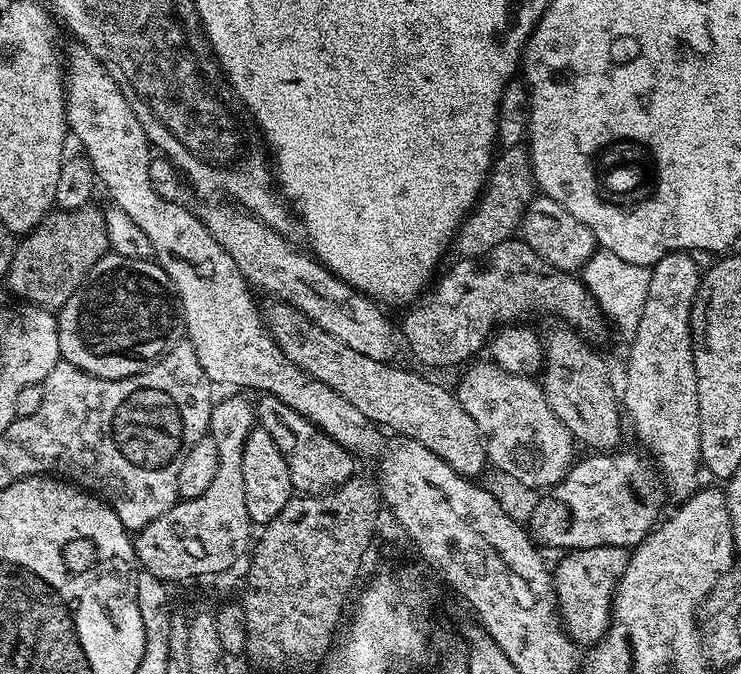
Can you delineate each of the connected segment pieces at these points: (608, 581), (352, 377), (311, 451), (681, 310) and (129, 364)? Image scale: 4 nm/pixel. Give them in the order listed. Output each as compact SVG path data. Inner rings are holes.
M594 546L569 551L554 568L556 607L568 636L577 646L591 646L606 634L612 620L612 597L628 565L630 552L618 546Z
M272 302L262 315L274 342L310 378L338 390L350 406L354 406L373 424L389 428L392 434L414 442L422 442L426 450L434 450L460 476L476 478L488 464L483 438L473 418L462 408L451 387L443 388L416 372L395 368L395 363L384 363L358 354L345 343L328 334L306 316L289 305Z
M267 394L261 395L254 404L259 427L264 428L281 451L293 489L300 494L319 494L330 492L333 488L352 479L357 471L357 461L353 453L346 451L338 442L334 442L318 426L314 426L298 410L290 410L286 402ZM356 468L356 469L355 469Z
M681 250L679 252L667 252L662 259L660 259L659 262L657 262L654 265L651 265L652 273L650 274L650 288L646 292L646 300L645 300L645 306L642 307L642 316L641 321L638 322L638 328L637 332L634 334L634 336L630 340L630 346L632 346L632 349L628 352L628 369L624 372L624 392L622 388L622 408L623 411L626 413L627 419L628 416L630 419L632 419L632 428L634 431L636 431L636 436L638 439L640 439L639 447L643 449L645 453L649 457L654 458L654 463L662 477L662 483L666 489L667 495L669 497L672 496L674 499L676 499L676 502L683 502L688 499L689 496L693 496L698 491L698 483L696 484L696 479L699 478L700 472L702 476L702 465L700 463L700 423L698 422L698 378L696 377L696 357L697 353L695 351L692 352L692 303L697 303L698 300L698 293L700 292L700 281L702 279L702 268L699 268L698 265L696 265L697 257L695 255L689 254L687 251Z
M115 254L104 256L93 266L78 290L74 290L72 297L59 309L56 325L62 359L103 380L117 379L119 372L116 371L119 368L128 368L124 370L130 370L133 376L142 374L146 369L153 368L164 356L170 355L174 346L186 336L172 283L159 264L151 259L135 260Z

